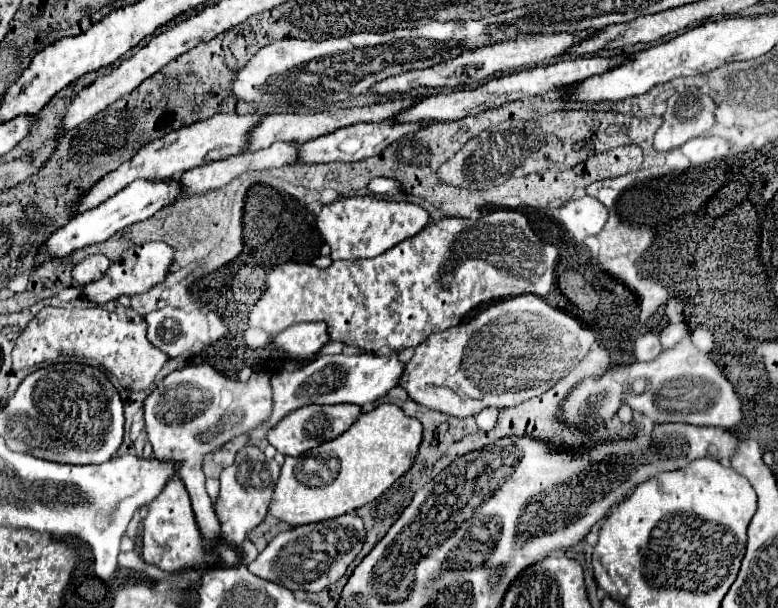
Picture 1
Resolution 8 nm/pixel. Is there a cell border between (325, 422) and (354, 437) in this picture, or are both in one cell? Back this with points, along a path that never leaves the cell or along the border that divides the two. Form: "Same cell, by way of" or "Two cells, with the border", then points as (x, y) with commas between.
Two cells, with the border (286, 456), (303, 456), (303, 454), (319, 447), (322, 443), (336, 439), (344, 431), (347, 431), (363, 412)

